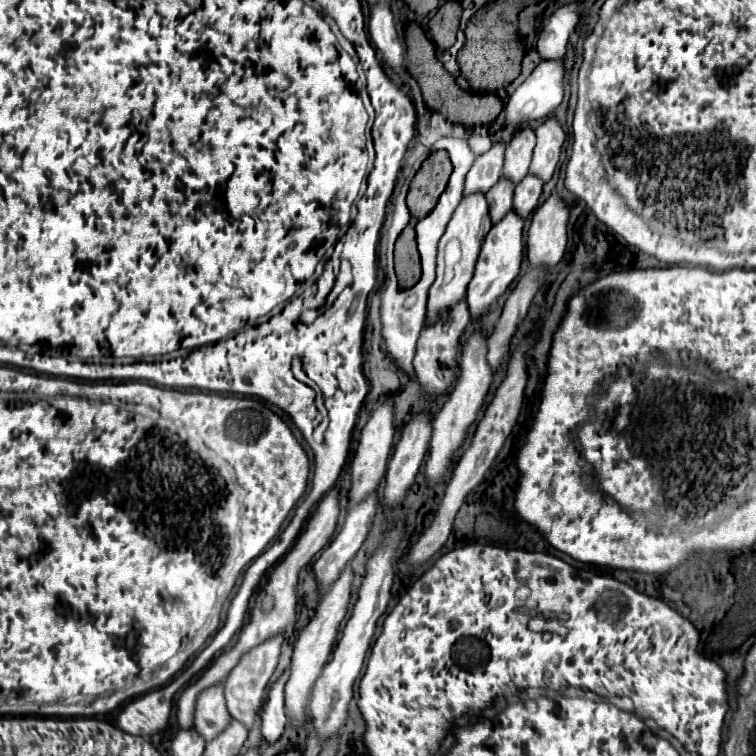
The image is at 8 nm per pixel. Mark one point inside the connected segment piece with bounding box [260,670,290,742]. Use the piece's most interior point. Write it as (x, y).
(274, 719)

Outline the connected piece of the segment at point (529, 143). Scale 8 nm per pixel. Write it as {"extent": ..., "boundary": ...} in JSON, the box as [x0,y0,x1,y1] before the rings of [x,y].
{"extent":[504,128,536,184],"boundary":[[[520,128],[514,132],[504,158],[504,176],[518,184],[526,174],[536,146],[536,134],[532,128]]]}

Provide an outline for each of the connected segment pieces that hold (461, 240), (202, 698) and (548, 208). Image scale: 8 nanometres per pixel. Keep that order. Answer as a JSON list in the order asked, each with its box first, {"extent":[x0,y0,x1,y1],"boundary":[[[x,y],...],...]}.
[{"extent":[426,192,492,324],"boundary":[[[474,192],[468,196],[462,196],[444,236],[440,238],[438,244],[438,268],[436,268],[436,282],[430,288],[430,296],[428,296],[428,316],[426,316],[426,324],[436,322],[448,308],[452,308],[464,294],[466,294],[466,286],[472,278],[474,272],[474,264],[478,260],[484,236],[488,234],[488,230],[492,228],[492,220],[488,214],[488,202],[486,196],[482,192]]]},{"extent":[194,682,230,742],"boundary":[[[224,682],[202,690],[196,700],[194,726],[206,738],[206,742],[218,736],[228,726],[228,720],[230,714],[224,698]]]},{"extent":[528,192,568,268],"boundary":[[[556,192],[536,208],[528,230],[528,260],[532,266],[552,268],[562,260],[568,218],[568,204]]]}]

